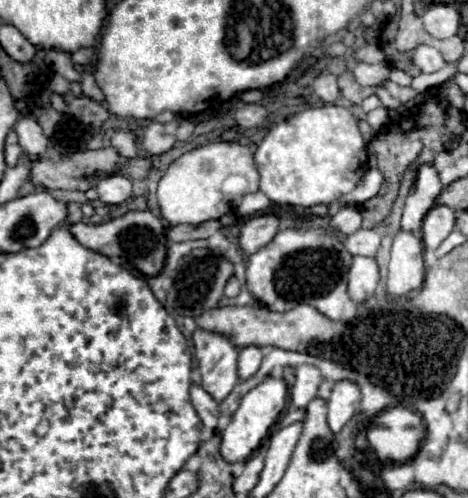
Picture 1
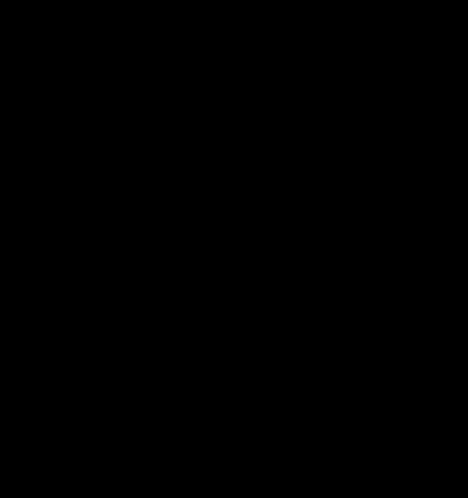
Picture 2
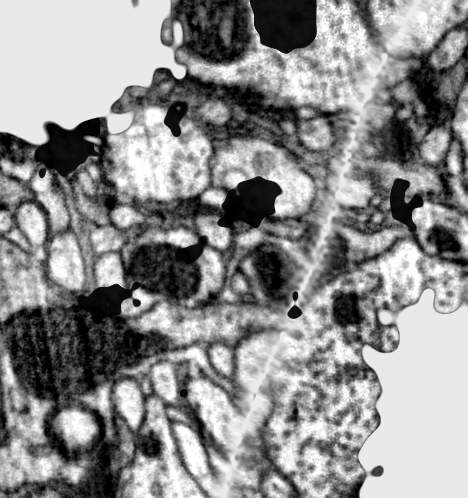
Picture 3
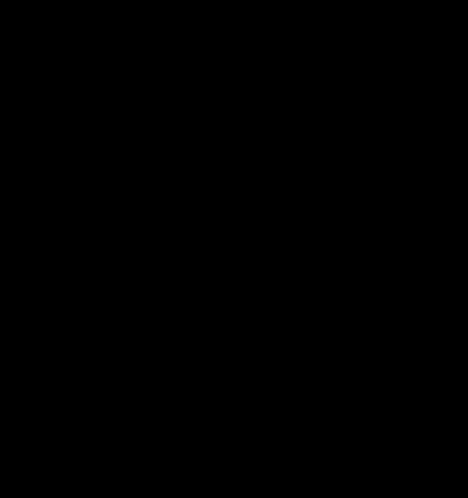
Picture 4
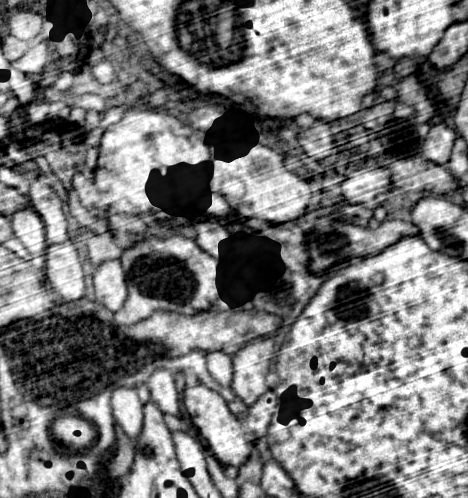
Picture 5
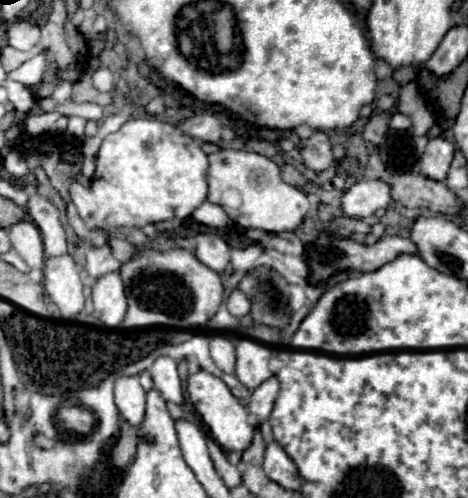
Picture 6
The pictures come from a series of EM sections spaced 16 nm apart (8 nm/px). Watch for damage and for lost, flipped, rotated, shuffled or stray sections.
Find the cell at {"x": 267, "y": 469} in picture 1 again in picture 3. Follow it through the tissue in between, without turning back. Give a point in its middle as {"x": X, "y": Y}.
{"x": 194, "y": 456}

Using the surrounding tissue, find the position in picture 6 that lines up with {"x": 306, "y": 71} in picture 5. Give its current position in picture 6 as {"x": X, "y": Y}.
{"x": 305, "y": 79}

